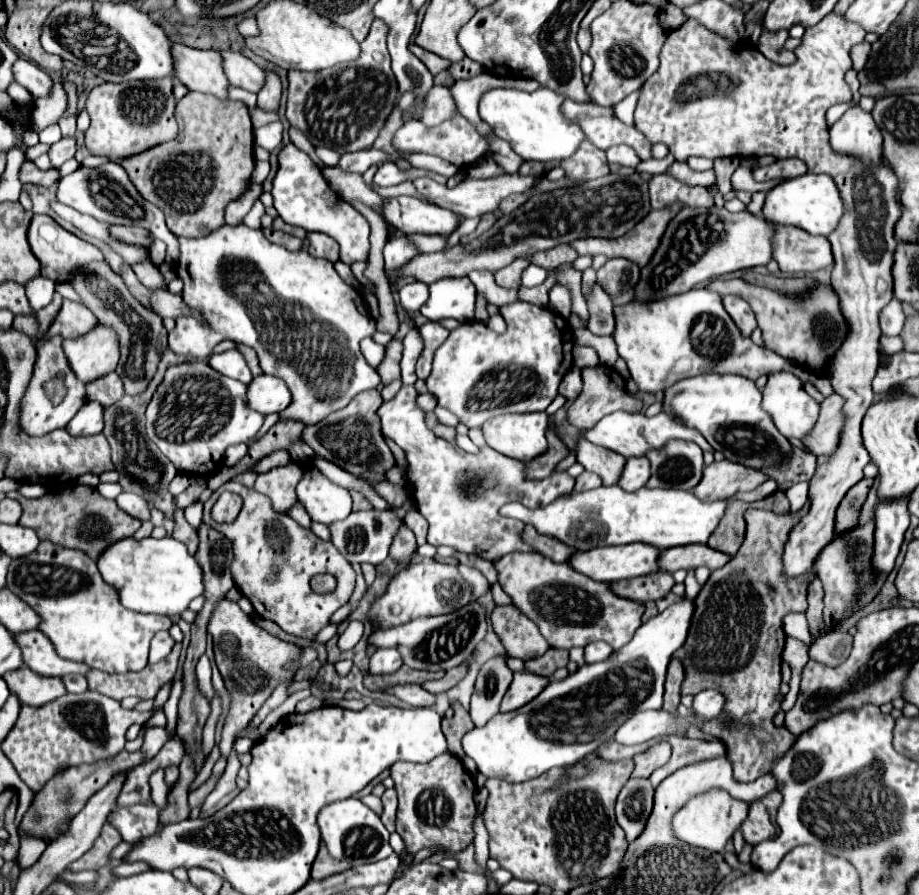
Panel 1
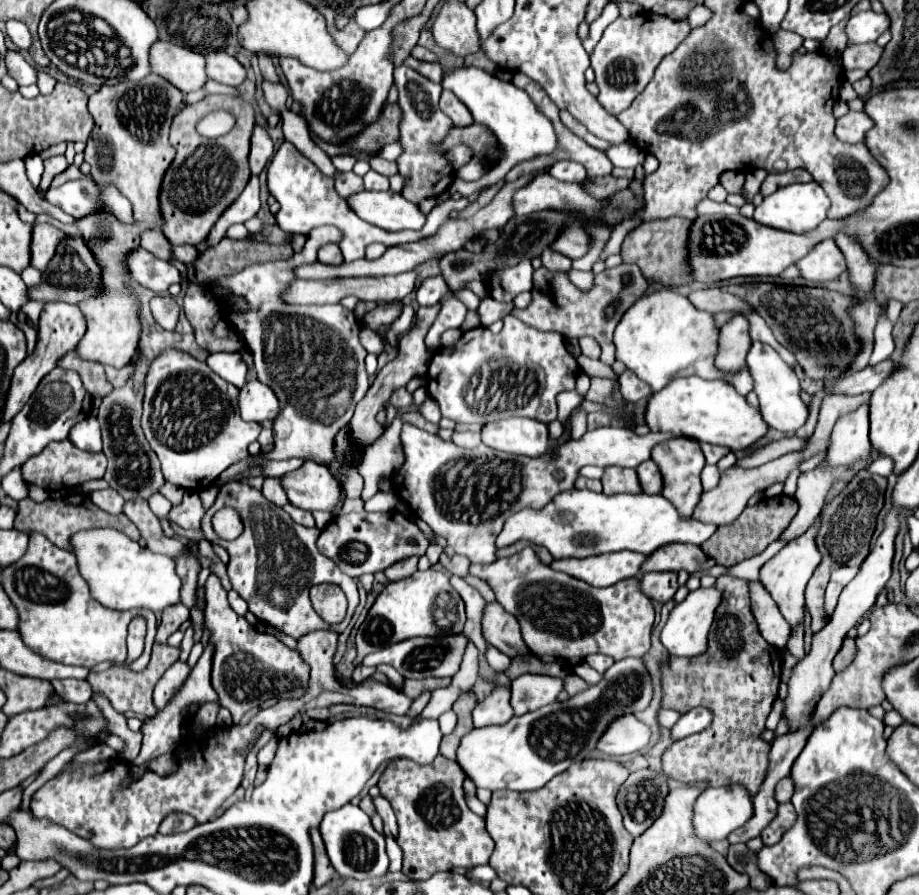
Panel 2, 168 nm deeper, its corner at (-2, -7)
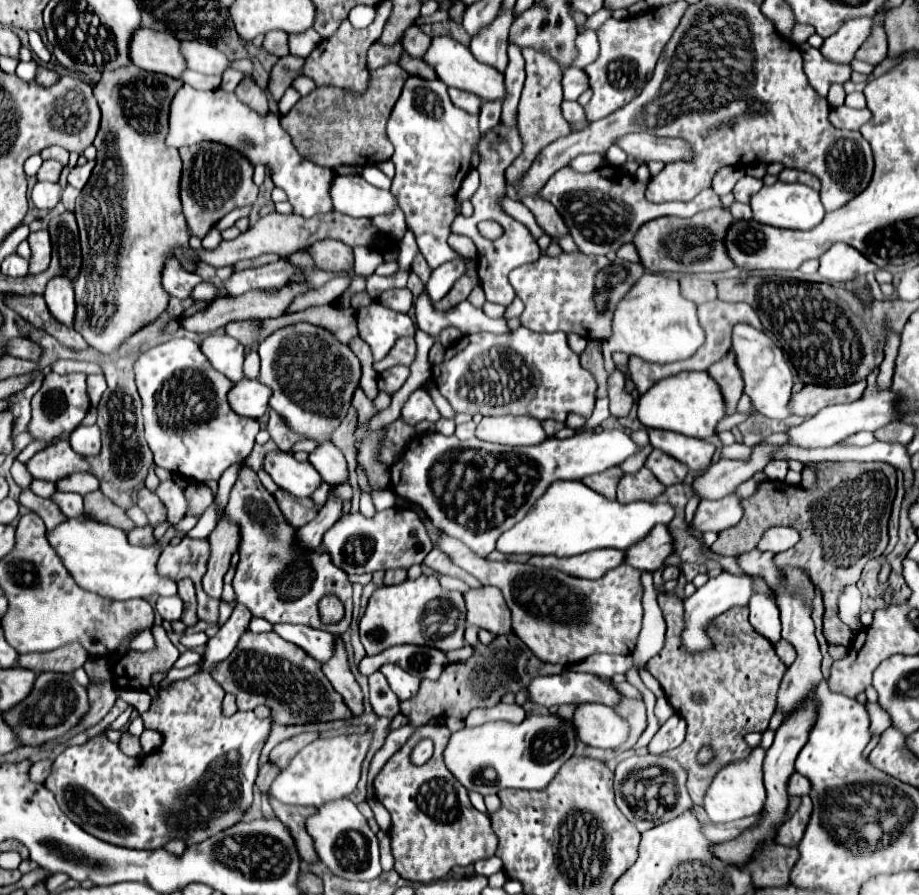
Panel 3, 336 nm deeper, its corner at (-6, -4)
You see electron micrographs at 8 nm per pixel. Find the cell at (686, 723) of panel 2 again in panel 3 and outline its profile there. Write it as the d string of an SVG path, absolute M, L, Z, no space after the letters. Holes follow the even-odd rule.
M672 714L656 732L656 736L648 744L648 754L664 754L684 742L686 724L678 714Z

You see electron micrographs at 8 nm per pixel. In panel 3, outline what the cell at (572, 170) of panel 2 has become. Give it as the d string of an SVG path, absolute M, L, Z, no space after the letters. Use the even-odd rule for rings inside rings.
M584 154L584 156L574 158L570 162L570 168L574 168L576 172L592 172L592 170L598 170L600 166L604 166L604 160L606 160L604 154Z

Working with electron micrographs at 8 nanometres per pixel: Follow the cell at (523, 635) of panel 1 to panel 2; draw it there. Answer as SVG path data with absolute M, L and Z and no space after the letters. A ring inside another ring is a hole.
M500 603L486 605L482 619L482 635L490 645L494 645L498 651L502 651L508 657L530 655L518 619L512 613L504 611Z

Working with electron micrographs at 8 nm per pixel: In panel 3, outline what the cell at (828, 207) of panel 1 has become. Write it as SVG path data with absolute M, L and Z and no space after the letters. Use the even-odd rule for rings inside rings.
M780 180L772 186L764 186L758 194L754 194L750 200L750 206L752 206L756 222L776 226L776 228L794 228L794 230L810 230L816 224L820 224L826 214L818 192L798 182L786 184Z

